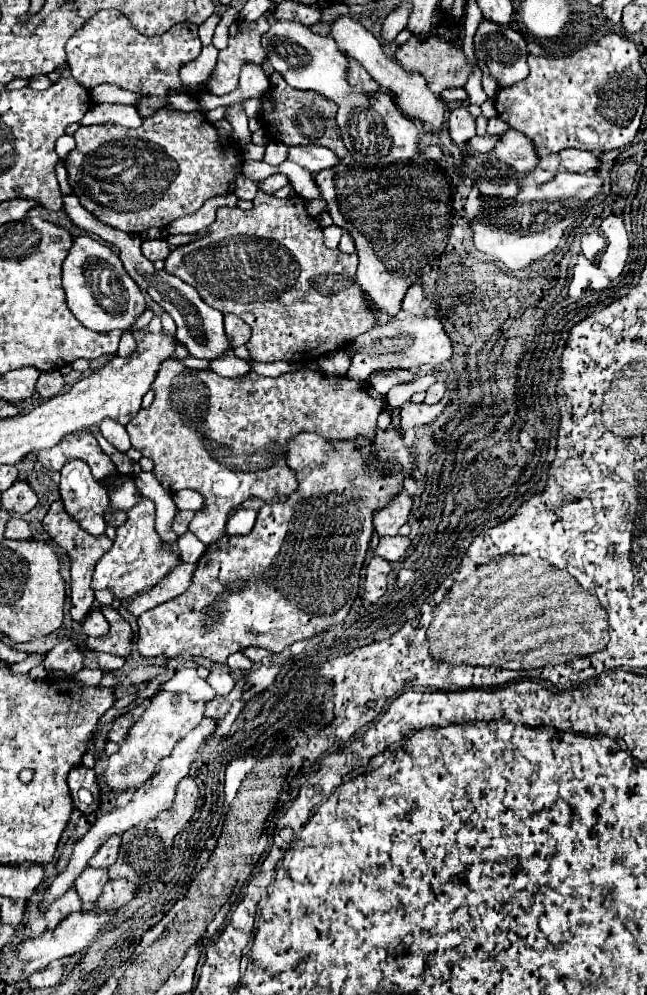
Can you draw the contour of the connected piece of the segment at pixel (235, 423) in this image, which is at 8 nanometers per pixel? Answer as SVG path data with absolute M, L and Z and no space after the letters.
M169 359L157 371L157 381L153 381L151 389L155 391L151 407L141 409L137 417L125 425L131 437L131 447L153 461L153 475L165 491L175 493L181 489L193 489L203 495L205 509L199 509L193 515L189 531L205 545L211 545L227 535L225 525L231 511L235 511L249 497L263 501L279 497L279 501L283 501L295 493L297 473L293 473L285 463L285 449L293 437L299 433L317 433L325 439L355 441L357 437L365 437L367 441L373 441L377 417L387 407L385 397L379 395L367 381L329 377L311 369L291 371L275 379L263 377L255 371L243 377L227 379L215 375L213 371L195 371Z

